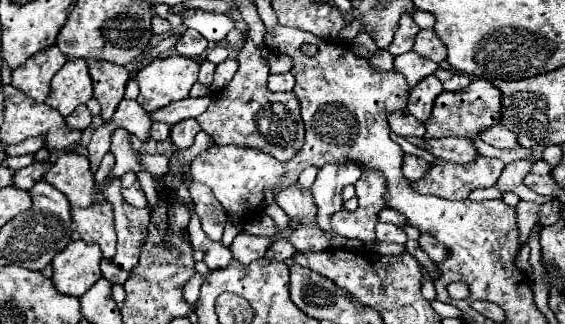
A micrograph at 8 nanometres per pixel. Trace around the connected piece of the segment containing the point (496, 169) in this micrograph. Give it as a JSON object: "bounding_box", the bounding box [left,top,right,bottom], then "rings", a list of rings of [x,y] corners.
{"bounding_box":[414,156,502,200],"rings":[[[480,156],[472,164],[452,164],[436,160],[426,178],[418,180],[414,188],[422,194],[434,194],[448,200],[462,200],[476,188],[494,186],[502,174],[502,160]]]}

